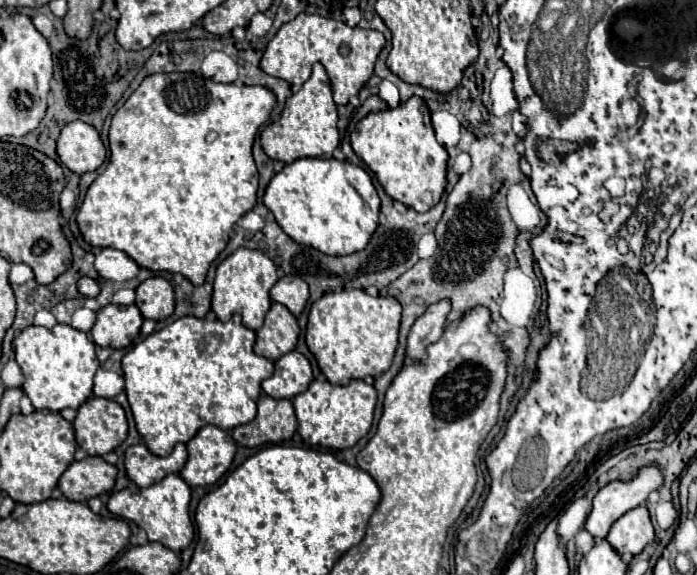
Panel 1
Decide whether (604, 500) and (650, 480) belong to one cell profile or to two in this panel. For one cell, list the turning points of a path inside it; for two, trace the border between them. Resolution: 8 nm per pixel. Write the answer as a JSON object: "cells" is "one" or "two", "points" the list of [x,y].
{"cells":"one","points":[[604,498]]}

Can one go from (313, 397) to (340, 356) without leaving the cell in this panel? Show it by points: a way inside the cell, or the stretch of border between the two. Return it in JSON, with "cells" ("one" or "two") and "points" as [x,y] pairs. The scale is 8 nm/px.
{"cells":"two","points":[[323,378],[329,380],[329,383],[332,383],[333,385],[340,386],[345,386],[346,384],[349,384],[353,379],[369,380]]}

